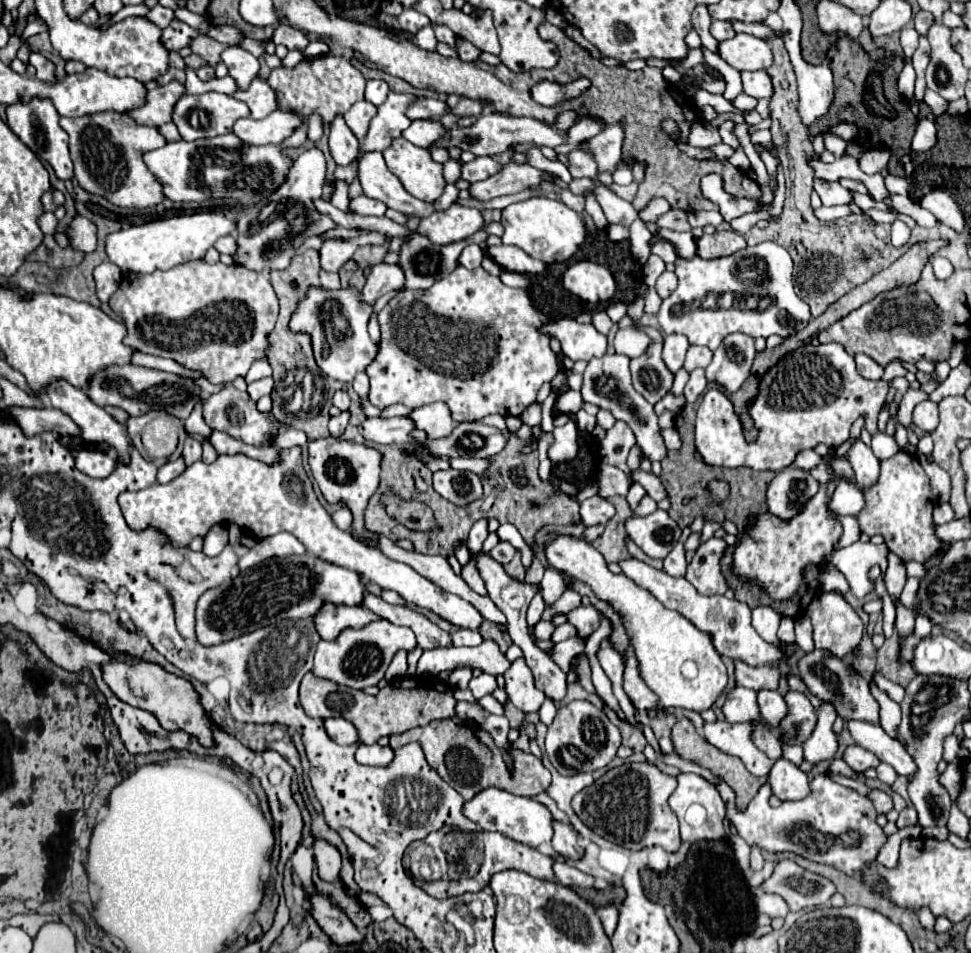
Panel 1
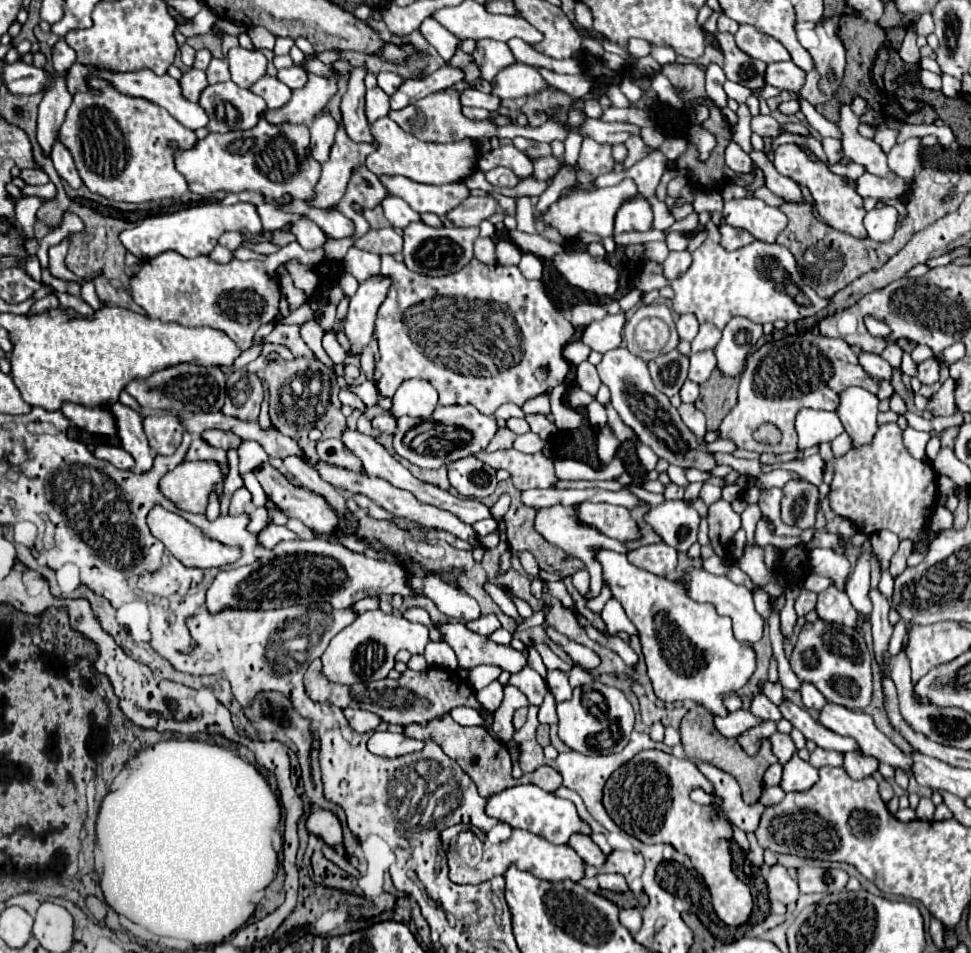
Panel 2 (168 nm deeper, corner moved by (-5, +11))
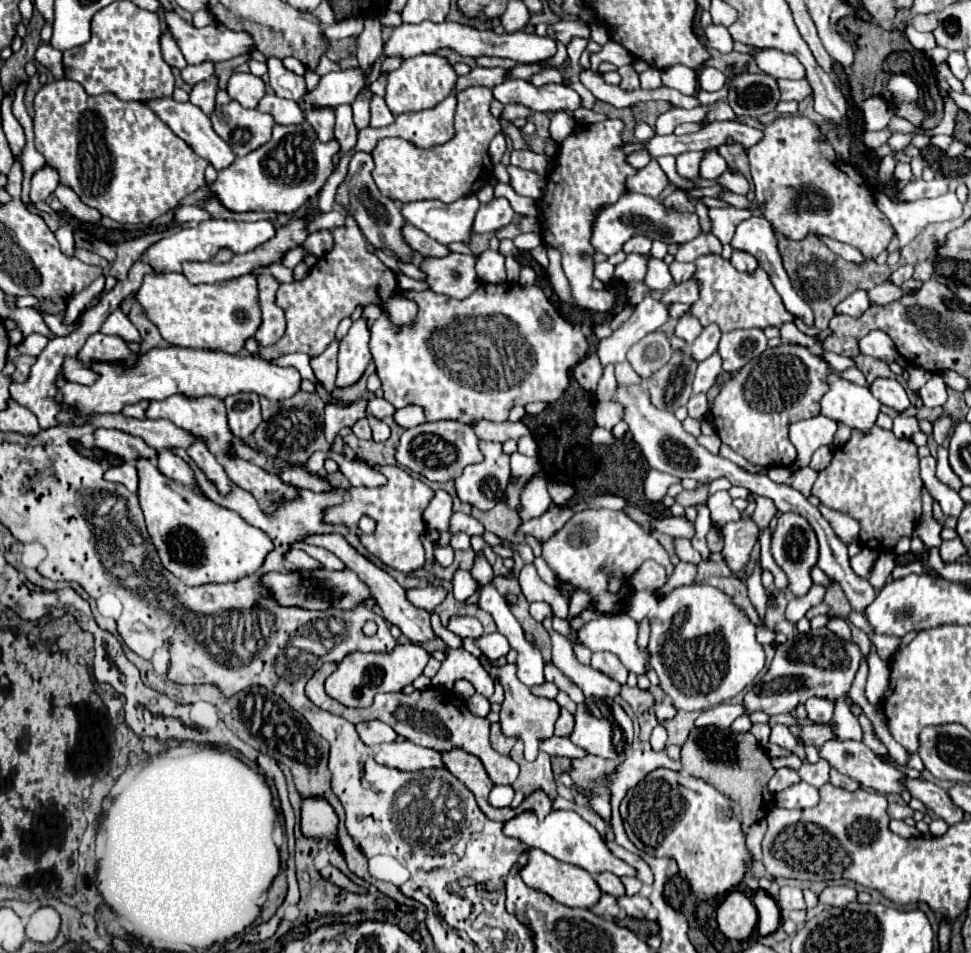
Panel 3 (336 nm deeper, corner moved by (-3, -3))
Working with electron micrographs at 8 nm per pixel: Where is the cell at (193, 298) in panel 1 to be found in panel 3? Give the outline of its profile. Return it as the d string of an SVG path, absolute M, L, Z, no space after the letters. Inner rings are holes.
M180 273L146 275L136 301L144 307L148 319L160 329L162 337L178 347L196 347L238 353L248 337L260 327L260 301L256 275L248 273L238 279L210 285L190 285Z

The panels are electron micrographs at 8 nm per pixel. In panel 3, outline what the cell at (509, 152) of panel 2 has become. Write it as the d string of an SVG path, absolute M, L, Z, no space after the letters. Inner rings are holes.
M508 165L508 173L510 173L512 189L518 195L524 195L524 197L530 197L530 199L536 199L536 201L542 199L546 177L534 173L534 171L526 171L526 169L520 169L520 167L512 167L512 165Z

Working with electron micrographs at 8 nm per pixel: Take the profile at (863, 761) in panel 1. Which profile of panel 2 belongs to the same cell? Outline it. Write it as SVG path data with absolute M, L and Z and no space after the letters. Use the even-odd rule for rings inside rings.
M860 749L844 753L844 769L852 779L864 779L878 771L878 759L864 755Z

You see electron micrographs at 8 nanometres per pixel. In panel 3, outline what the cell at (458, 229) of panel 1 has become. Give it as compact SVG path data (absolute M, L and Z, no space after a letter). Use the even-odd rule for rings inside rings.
M496 197L490 203L482 205L474 219L474 233L490 233L506 227L514 221L514 209L510 207L508 199Z

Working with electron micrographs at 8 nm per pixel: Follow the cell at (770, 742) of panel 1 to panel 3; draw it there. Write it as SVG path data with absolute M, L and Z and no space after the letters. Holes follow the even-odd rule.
M778 769L778 771L774 773L774 777L770 779L770 783L768 783L768 791L770 791L770 793L780 793L780 791L788 789L790 785L794 785L794 783L798 783L798 781L800 781L798 771Z

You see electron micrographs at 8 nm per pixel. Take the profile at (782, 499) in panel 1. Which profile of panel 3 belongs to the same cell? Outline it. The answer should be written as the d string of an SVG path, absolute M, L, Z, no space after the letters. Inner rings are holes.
M782 513L778 517L778 525L772 535L772 557L788 577L788 591L796 597L806 595L812 587L810 571L818 563L818 539L816 539L816 533L812 531L810 523L804 517L792 515L792 513Z

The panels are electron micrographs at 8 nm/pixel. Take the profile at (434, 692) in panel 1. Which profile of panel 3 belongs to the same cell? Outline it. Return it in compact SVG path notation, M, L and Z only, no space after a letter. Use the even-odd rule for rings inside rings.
M324 663L316 673L314 677L308 681L306 685L306 695L308 699L324 709L324 711L330 711L334 715L340 715L352 723L362 723L362 721L384 721L388 723L400 737L416 743L416 745L422 745L422 747L430 747L430 749L436 749L436 751L452 751L452 749L462 749L466 753L472 753L476 755L490 781L494 785L512 785L518 777L518 765L506 757L506 755L500 755L498 751L494 751L490 747L490 741L488 741L488 735L490 735L490 721L484 719L484 717L476 717L468 711L466 703L462 699L458 699L454 693L450 691L440 691L440 689L426 689L426 691L414 691L412 695L406 695L406 693L382 693L382 695L376 695L374 703L368 707L368 709L350 709L350 707L344 707L342 703L334 701L332 697L326 695L324 691L324 681L326 677L336 669L336 663Z

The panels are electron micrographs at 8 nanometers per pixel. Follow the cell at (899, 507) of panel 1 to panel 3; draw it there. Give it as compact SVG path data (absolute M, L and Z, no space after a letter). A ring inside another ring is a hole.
M874 425L868 433L852 429L852 437L842 447L834 449L834 457L826 469L818 473L818 479L812 487L812 495L822 501L822 505L842 511L860 523L860 543L874 551L892 551L900 537L910 537L922 515L920 501L920 469L918 469L918 447L912 441L896 439L892 431L886 431Z

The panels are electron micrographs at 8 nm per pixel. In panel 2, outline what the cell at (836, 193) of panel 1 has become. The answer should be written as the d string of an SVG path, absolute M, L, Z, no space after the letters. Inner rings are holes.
M864 173L854 181L854 189L860 197L874 197L874 199L896 199L910 187L912 181L900 179L894 173L890 173L884 179L872 173Z

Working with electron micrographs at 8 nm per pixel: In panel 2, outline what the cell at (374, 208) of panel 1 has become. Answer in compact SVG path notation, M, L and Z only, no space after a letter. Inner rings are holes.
M386 195L382 199L382 209L384 209L386 219L398 229L404 229L408 223L420 219L420 215L416 211L412 211L410 205L406 205L406 201L402 201L400 197L394 197L394 195Z

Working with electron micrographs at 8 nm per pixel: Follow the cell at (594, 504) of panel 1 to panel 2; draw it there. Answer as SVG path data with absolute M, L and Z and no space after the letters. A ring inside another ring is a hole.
M586 501L578 505L578 519L618 541L630 541L640 537L636 533L638 531L636 521L630 517L630 511L626 507Z

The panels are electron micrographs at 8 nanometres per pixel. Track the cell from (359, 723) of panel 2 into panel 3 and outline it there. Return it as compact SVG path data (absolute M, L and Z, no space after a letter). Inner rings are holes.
M382 721L358 723L356 727L358 727L358 733L360 733L360 739L362 739L366 745L370 745L370 747L376 747L376 745L380 745L380 743L384 743L384 741L392 743L392 741L398 739L396 731L394 731L390 725L382 723Z

